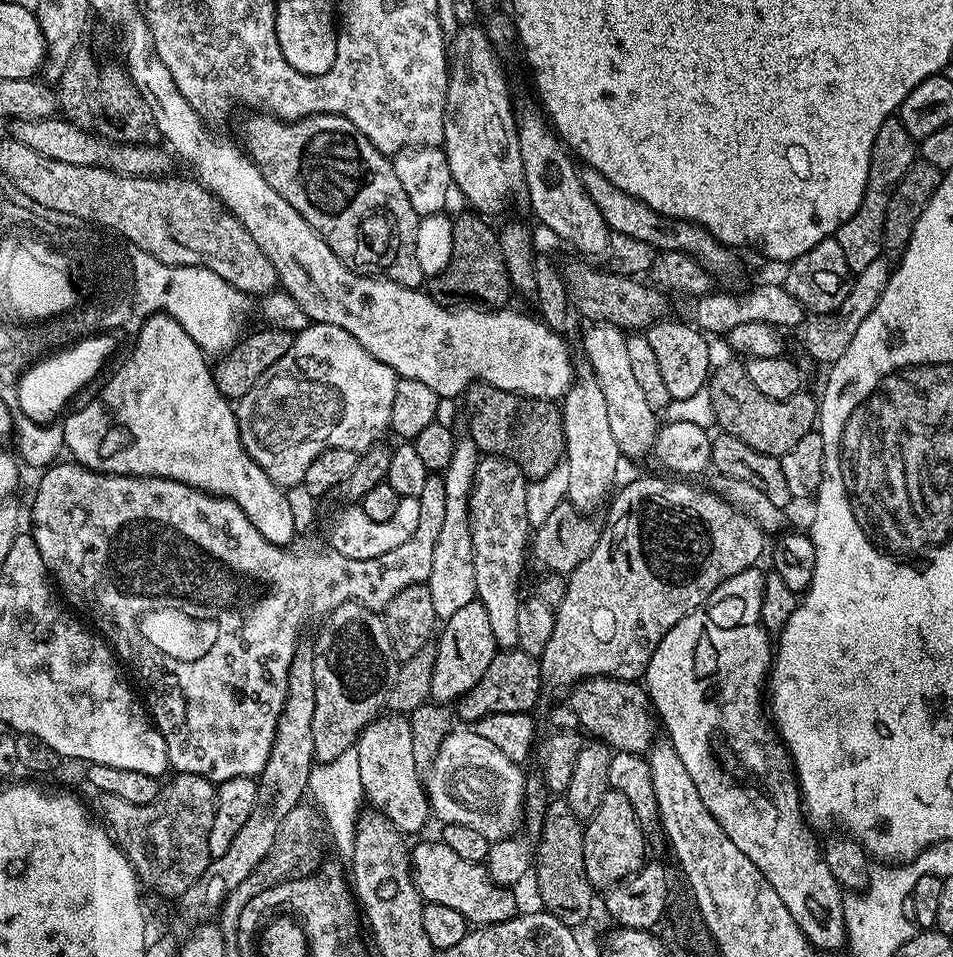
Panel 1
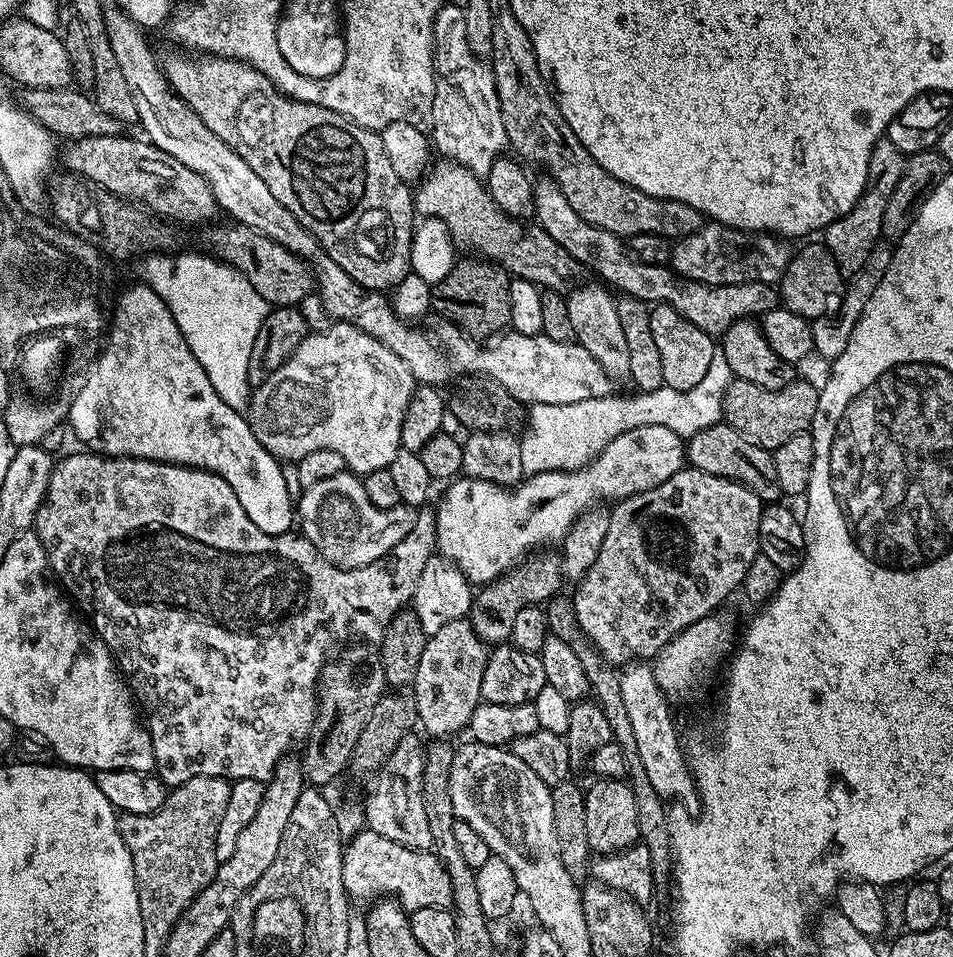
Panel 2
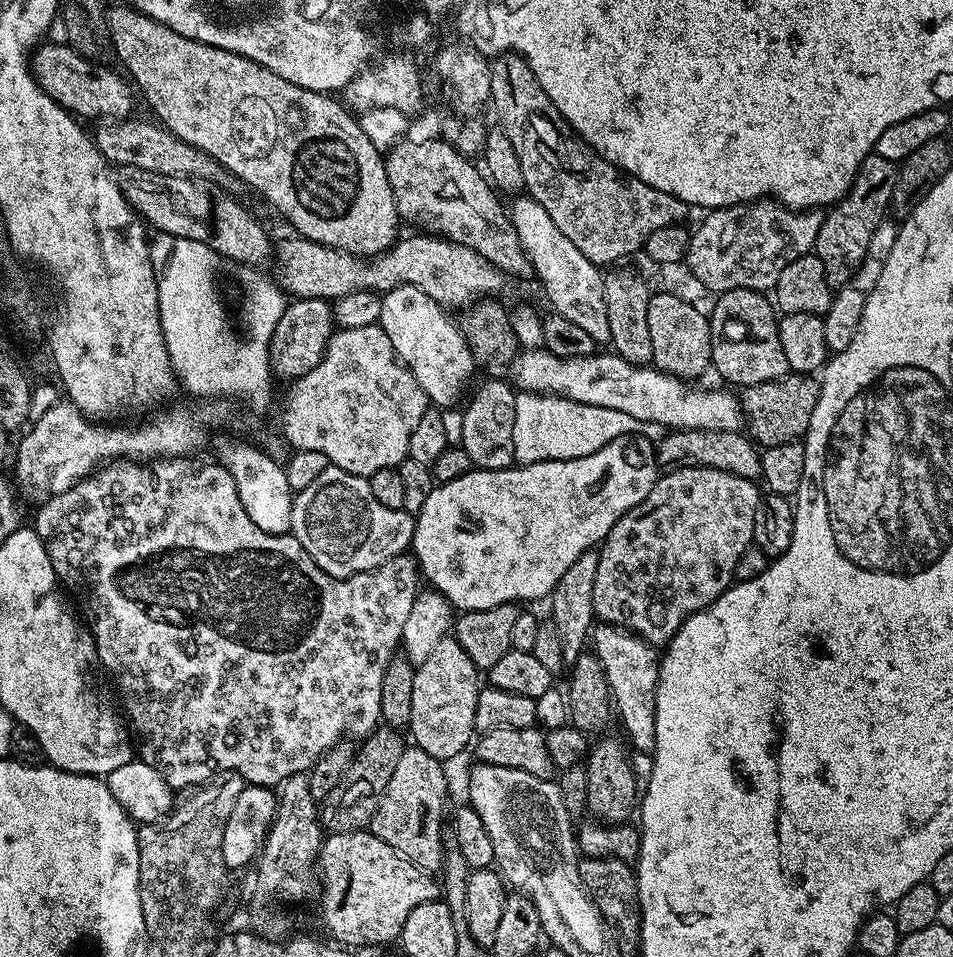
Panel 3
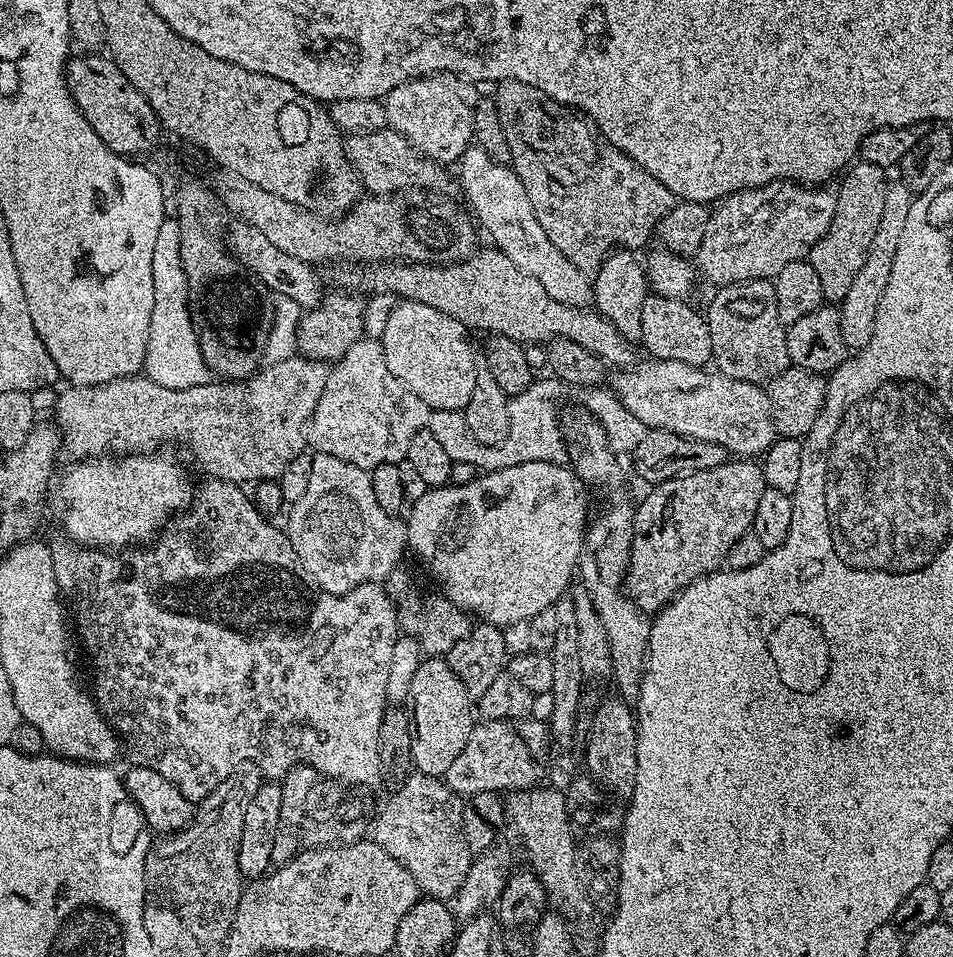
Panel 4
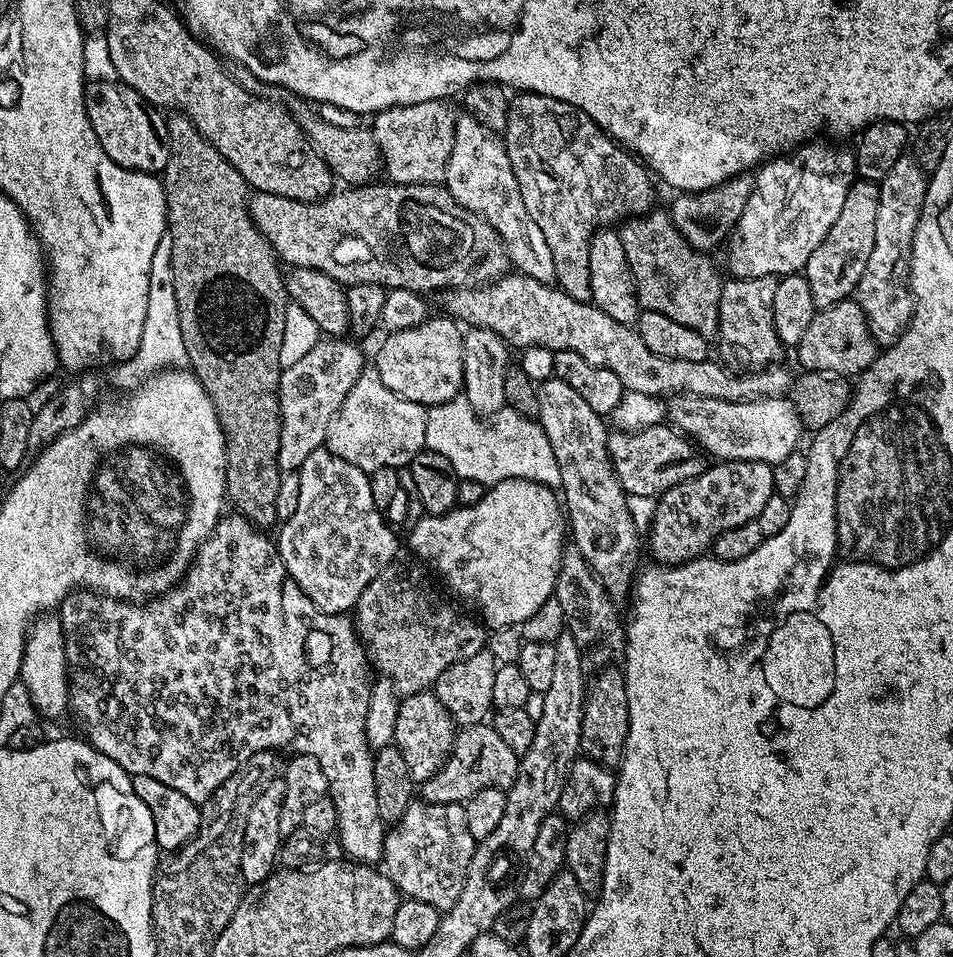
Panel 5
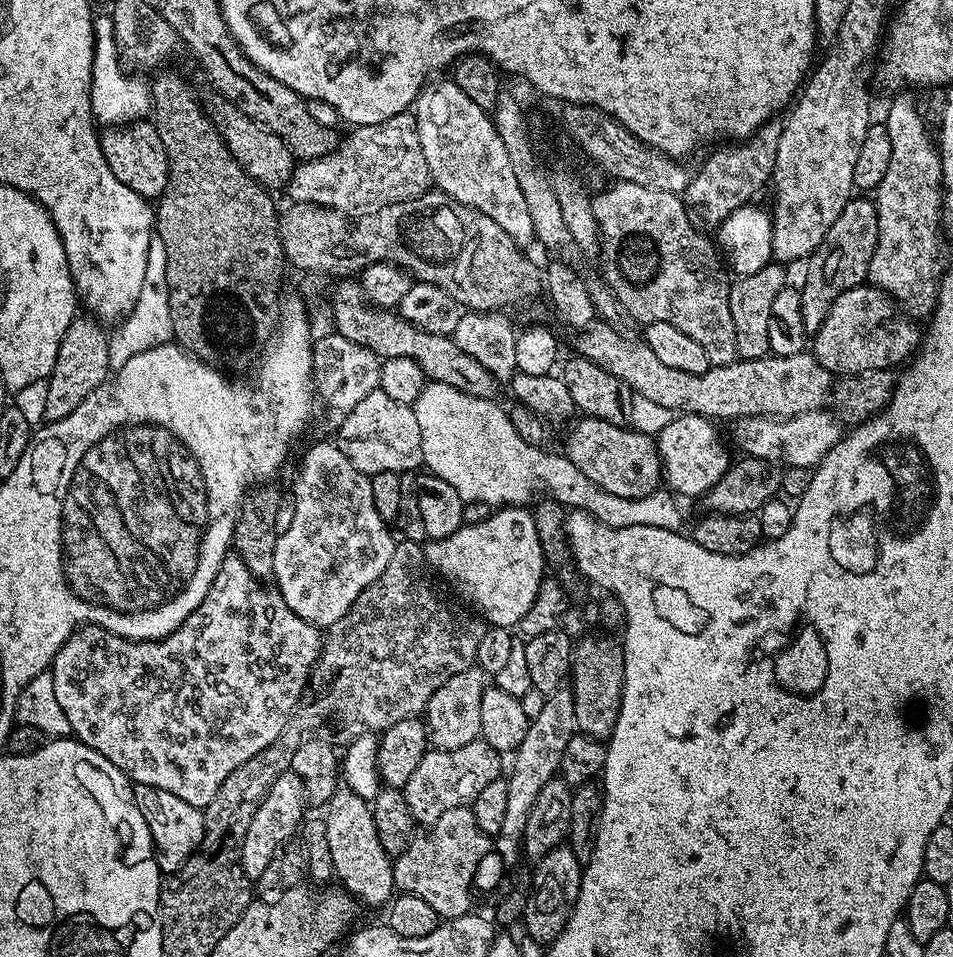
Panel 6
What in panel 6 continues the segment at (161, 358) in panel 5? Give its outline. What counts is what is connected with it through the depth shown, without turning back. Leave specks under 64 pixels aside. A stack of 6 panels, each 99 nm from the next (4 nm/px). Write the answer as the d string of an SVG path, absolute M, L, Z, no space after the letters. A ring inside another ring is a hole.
M153 238L150 242L150 250L146 258L146 278L142 278L142 290L138 294L138 302L134 302L134 310L130 310L123 320L119 321L120 328L115 333L111 333L108 342L108 366L109 369L115 370L126 366L134 354L142 354L151 348L157 348L163 344L169 343L173 339L172 323L170 322L170 290L166 286L166 246L162 242Z

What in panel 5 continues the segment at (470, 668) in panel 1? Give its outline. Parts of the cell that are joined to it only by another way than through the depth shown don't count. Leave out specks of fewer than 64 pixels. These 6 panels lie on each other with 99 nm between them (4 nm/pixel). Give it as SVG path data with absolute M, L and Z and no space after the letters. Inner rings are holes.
M435 691L415 692L400 700L394 745L405 758L413 781L423 782L439 771L449 756L457 735L458 725L446 710L446 706L442 706Z

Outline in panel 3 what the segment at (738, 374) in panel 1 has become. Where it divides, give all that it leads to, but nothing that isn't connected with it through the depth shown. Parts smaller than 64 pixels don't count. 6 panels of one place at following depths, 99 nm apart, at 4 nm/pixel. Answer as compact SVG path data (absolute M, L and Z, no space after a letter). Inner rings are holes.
M789 374L782 380L747 385L738 396L744 409L747 435L764 448L799 441L810 426L810 414L818 406L819 393L819 383L808 374Z

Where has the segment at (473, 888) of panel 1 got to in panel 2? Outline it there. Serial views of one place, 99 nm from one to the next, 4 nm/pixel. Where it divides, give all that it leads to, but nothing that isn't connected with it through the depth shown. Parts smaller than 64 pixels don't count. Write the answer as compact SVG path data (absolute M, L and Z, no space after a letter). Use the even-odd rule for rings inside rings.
M361 830L347 841L342 878L349 901L356 903L357 900L363 906L389 896L397 900L409 914L426 906L452 907L450 874L446 874L446 866L436 857L435 851L419 852L398 846L398 842L390 842L390 838L382 838L382 834L371 830Z

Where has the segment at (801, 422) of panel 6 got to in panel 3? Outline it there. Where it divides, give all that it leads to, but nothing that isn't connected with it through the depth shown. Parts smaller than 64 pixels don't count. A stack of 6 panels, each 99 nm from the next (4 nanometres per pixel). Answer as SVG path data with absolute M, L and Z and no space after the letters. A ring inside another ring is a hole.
M544 348L521 351L512 364L510 380L520 392L543 392L550 396L564 396L574 402L590 406L606 406L630 414L630 418L645 425L665 424L668 430L697 428L739 432L745 427L744 409L737 393L719 392L716 388L692 388L689 381L669 376L655 366L641 366L626 362L619 354L582 358L558 358Z

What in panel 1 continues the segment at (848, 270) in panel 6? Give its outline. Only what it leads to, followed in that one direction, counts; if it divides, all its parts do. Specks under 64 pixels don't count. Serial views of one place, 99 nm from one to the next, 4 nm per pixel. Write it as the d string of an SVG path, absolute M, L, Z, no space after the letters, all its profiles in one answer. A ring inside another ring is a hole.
M889 118L874 138L874 146L870 154L870 170L866 178L866 190L862 202L856 213L836 231L834 237L838 246L842 246L842 254L846 254L846 264L850 266L853 274L866 270L870 262L884 256L883 227L887 206L895 188L917 160L917 141L913 140L910 134L906 134L906 126L902 126L899 118Z

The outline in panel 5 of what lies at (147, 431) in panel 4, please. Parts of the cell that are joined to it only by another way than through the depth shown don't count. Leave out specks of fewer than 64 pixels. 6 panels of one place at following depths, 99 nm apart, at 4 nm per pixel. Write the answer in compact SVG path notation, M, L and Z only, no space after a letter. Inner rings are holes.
M321 338L314 346L314 350L309 350L304 357L291 361L291 363L289 363L287 367L281 371L280 390L278 393L280 397L280 450L278 456L278 466L283 473L299 471L301 464L306 462L306 458L308 458L314 450L325 447L328 439L328 431L332 425L332 419L336 417L336 411L342 406L342 402L346 398L346 394L350 394L350 390L354 386L354 382L358 382L358 378L364 373L365 367L366 361L364 361L363 354L360 353L359 346L351 344L351 342L348 341L348 338Z

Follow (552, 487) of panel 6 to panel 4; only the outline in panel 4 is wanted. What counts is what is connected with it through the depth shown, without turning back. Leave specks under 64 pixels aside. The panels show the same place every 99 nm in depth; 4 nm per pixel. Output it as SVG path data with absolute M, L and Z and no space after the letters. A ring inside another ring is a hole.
M547 379L541 384L540 381L533 383L532 387L527 388L522 394L511 397L512 425L503 444L499 446L479 444L466 426L463 411L433 411L430 416L430 427L434 438L438 438L439 444L446 449L446 454L450 454L452 461L470 462L478 470L504 468L508 463L557 463L561 459L560 455L565 455L566 452L564 437L560 435L558 407L556 408L561 385L555 379Z

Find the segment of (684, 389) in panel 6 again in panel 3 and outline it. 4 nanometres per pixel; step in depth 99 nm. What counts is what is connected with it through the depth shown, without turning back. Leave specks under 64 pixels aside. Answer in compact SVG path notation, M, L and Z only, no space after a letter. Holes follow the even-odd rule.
M432 234L424 235L428 236L412 236L409 240L397 239L396 243L387 252L371 258L351 256L348 252L319 244L313 240L303 238L284 240L281 244L277 243L274 248L274 261L276 260L277 264L276 272L280 275L280 280L278 279L279 287L289 297L297 300L335 302L351 292L378 292L383 294L394 290L398 286L416 286L445 310L471 308L473 304L478 304L485 298L495 297L500 294L496 292L503 290L504 283L506 283L504 273L498 271L490 262L486 262L486 258L482 258L476 252L461 244L454 244L450 240L437 238Z

